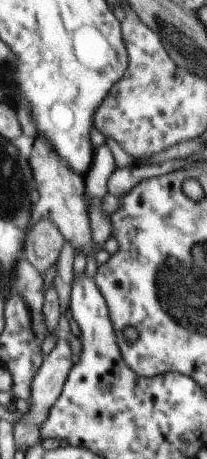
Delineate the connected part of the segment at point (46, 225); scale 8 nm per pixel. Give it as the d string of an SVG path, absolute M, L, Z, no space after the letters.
M42 220L32 226L25 239L26 250L23 253L28 263L44 276L58 261L64 240L54 223Z

